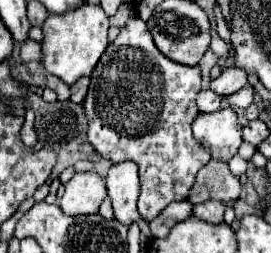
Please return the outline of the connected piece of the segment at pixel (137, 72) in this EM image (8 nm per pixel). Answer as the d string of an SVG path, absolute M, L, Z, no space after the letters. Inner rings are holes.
M132 16L126 26L122 26L118 38L104 50L100 62L96 64L90 76L90 90L84 100L84 108L88 114L88 140L90 144L112 162L132 160L138 164L140 174L140 196L138 196L138 212L150 222L154 220L170 202L184 200L194 184L196 172L208 164L210 154L202 150L202 146L194 140L190 122L198 114L196 96L200 92L200 70L198 66L176 64L166 58L146 28L146 22L138 16Z

